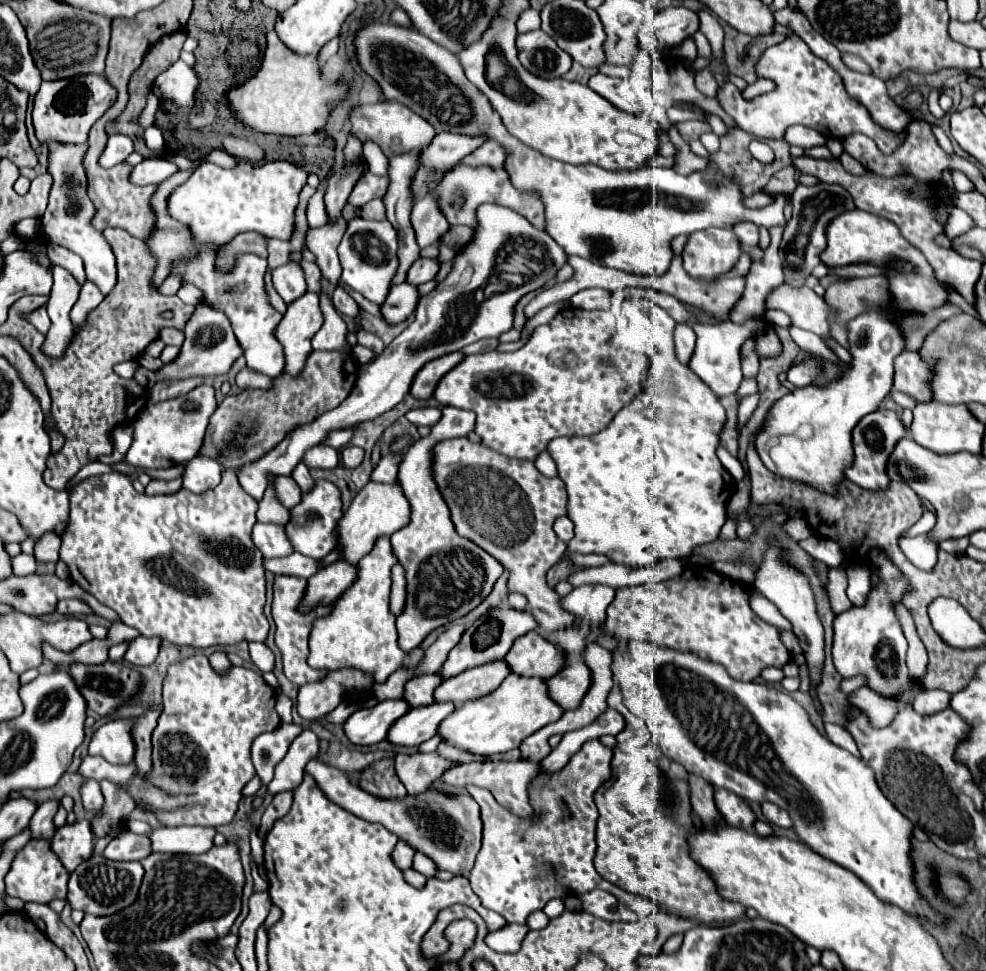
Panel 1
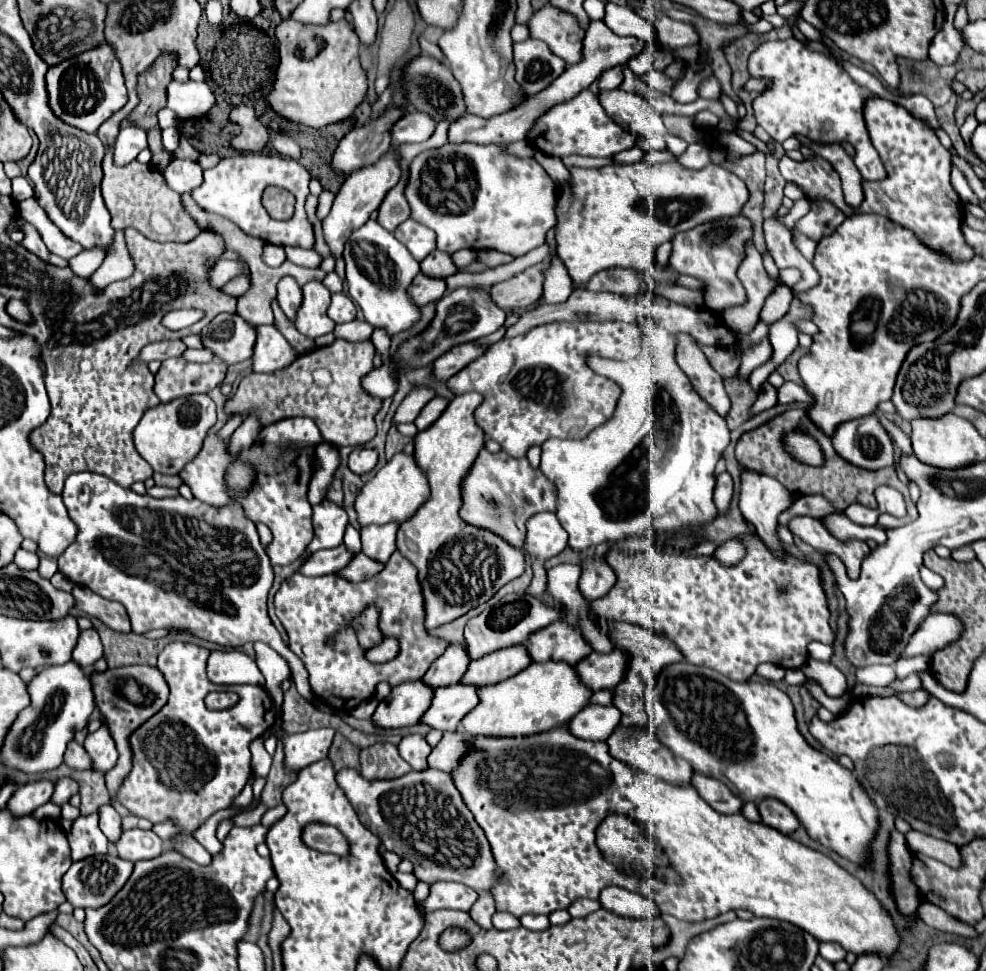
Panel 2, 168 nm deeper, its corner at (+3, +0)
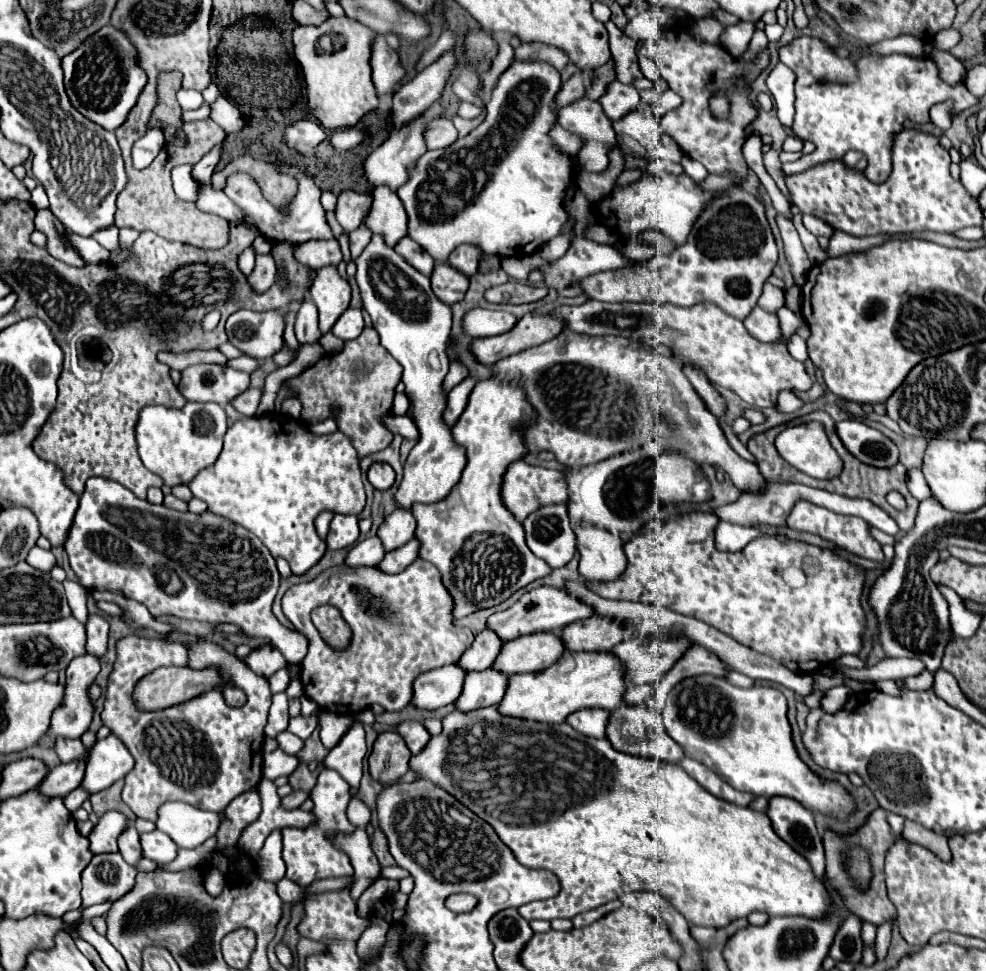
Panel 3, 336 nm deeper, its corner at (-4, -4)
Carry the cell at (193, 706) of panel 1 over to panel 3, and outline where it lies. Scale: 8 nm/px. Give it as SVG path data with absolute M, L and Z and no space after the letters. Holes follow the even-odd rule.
M136 634L124 636L116 642L116 662L114 670L108 676L108 688L106 688L106 702L102 710L102 722L116 734L124 744L128 746L130 754L136 760L136 766L126 774L126 784L122 790L122 800L136 812L138 818L156 820L156 810L170 800L182 800L196 808L210 810L210 812L222 812L236 796L248 792L254 788L262 778L262 742L264 742L264 726L268 718L268 708L272 704L272 690L270 684L264 680L264 676L254 674L242 660L238 660L236 654L226 652L222 646L214 642L200 642L190 646L190 662L188 662L188 646L184 644L166 644L162 640L148 640L140 638ZM160 666L190 666L190 668L208 668L216 666L218 670L224 670L226 676L232 676L234 684L246 692L246 704L240 708L230 708L224 704L222 696L216 696L216 690L210 690L202 694L200 698L192 698L188 702L170 706L166 710L158 712L144 712L136 708L136 702L132 698L134 686L138 684L144 674L160 668Z

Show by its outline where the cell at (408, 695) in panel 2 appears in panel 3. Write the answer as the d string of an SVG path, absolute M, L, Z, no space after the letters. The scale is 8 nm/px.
M458 664L424 672L414 682L412 704L426 710L436 710L440 706L452 704L458 700L462 692L464 678L466 678L464 668L458 668Z

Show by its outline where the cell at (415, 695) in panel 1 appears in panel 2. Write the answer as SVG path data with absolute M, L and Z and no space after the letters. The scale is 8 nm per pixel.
M449 646L445 654L441 654L431 668L425 672L423 680L429 684L429 688L437 690L443 688L445 684L457 684L459 678L465 674L469 666L469 656L465 652L465 646Z

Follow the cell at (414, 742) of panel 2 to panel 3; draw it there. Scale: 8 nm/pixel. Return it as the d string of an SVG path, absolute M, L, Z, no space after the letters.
M414 720L400 722L396 726L396 732L404 738L404 742L406 742L406 746L410 748L412 754L418 754L426 746L426 742L430 740L428 730L420 722L414 722Z

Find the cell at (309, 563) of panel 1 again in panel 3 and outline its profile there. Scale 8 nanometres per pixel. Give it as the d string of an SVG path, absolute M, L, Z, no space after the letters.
M370 536L362 542L358 542L346 556L348 566L376 566L384 558L386 550L380 544L378 536Z

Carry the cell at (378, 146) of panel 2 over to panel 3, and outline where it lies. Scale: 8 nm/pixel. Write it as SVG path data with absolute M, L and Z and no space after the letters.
M446 52L394 94L394 106L390 116L394 128L400 128L406 122L414 120L424 110L428 110L434 104L434 100L440 98L454 66L456 66L454 52Z

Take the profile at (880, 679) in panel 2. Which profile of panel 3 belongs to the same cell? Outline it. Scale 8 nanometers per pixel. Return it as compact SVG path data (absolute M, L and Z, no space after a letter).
M924 670L924 672L920 672L918 676L906 678L904 682L906 682L906 686L912 688L912 690L928 690L928 688L932 688L932 684L934 684L934 674L928 672L928 670Z

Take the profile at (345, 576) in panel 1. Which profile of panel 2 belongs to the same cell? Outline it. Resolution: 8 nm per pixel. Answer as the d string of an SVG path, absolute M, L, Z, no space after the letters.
M363 552L353 556L353 560L339 572L339 576L345 576L345 580L367 580L369 576L375 576L377 572L383 570L383 564L367 558Z

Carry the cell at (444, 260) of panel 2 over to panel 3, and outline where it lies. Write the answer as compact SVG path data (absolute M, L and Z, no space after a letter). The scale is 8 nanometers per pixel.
M462 244L452 252L448 264L458 268L460 272L464 272L466 276L474 276L478 272L478 264L484 256L486 254L480 252L480 248L476 248L474 244Z

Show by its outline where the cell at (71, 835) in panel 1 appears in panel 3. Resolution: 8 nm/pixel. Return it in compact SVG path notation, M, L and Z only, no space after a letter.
M108 812L100 818L100 822L94 826L90 832L90 850L92 854L102 854L102 852L118 852L118 836L128 828L128 818L120 812Z

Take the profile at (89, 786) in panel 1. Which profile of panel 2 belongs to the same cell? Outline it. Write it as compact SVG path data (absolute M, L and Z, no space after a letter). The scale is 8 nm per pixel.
M105 804L105 808L99 808L97 814L99 814L99 828L101 828L101 832L113 844L121 836L121 816L115 812L115 808L111 804Z

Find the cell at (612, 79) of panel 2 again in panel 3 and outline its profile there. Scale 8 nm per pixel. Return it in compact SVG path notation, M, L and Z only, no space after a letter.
M616 80L616 82L612 82L608 86L608 92L600 98L600 104L602 104L606 116L612 122L616 122L616 120L620 120L624 114L632 112L640 104L640 94L638 94L636 88L620 84Z

